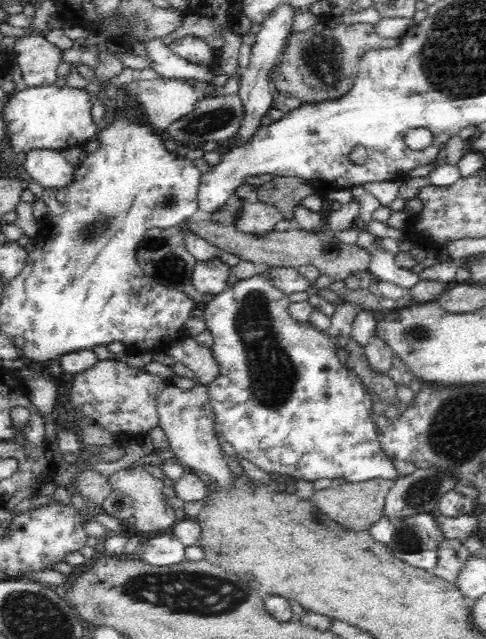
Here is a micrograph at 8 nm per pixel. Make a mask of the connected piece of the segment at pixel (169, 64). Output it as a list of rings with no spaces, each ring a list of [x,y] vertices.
[[[152,38],[146,44],[148,44],[146,50],[148,50],[150,68],[154,68],[164,80],[196,78],[196,80],[210,82],[216,76],[216,72],[210,66],[198,66],[186,58],[176,56],[176,52],[172,52],[166,46],[166,40],[162,40],[162,38]]]

